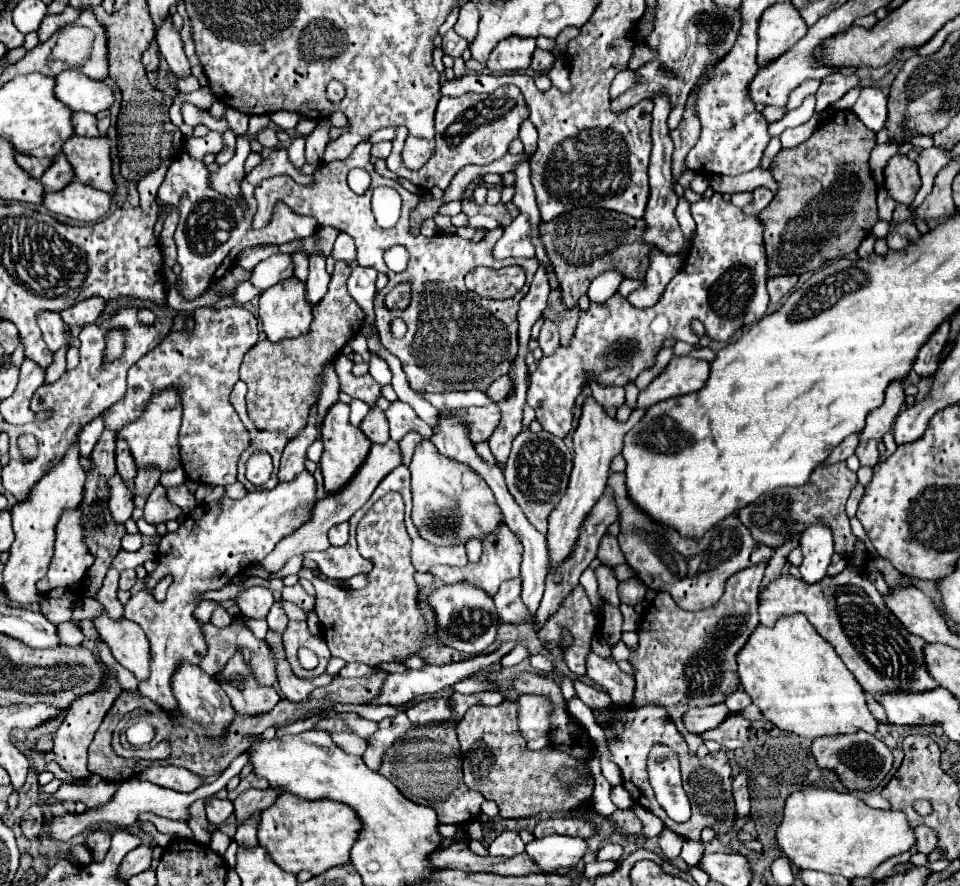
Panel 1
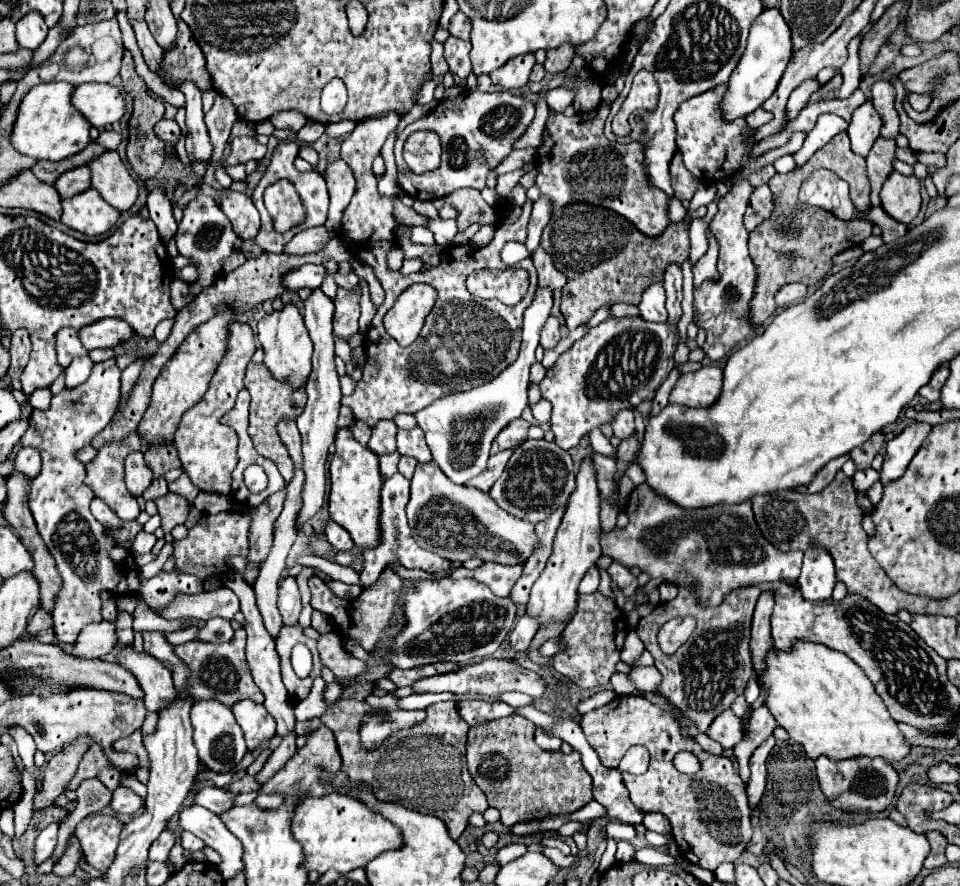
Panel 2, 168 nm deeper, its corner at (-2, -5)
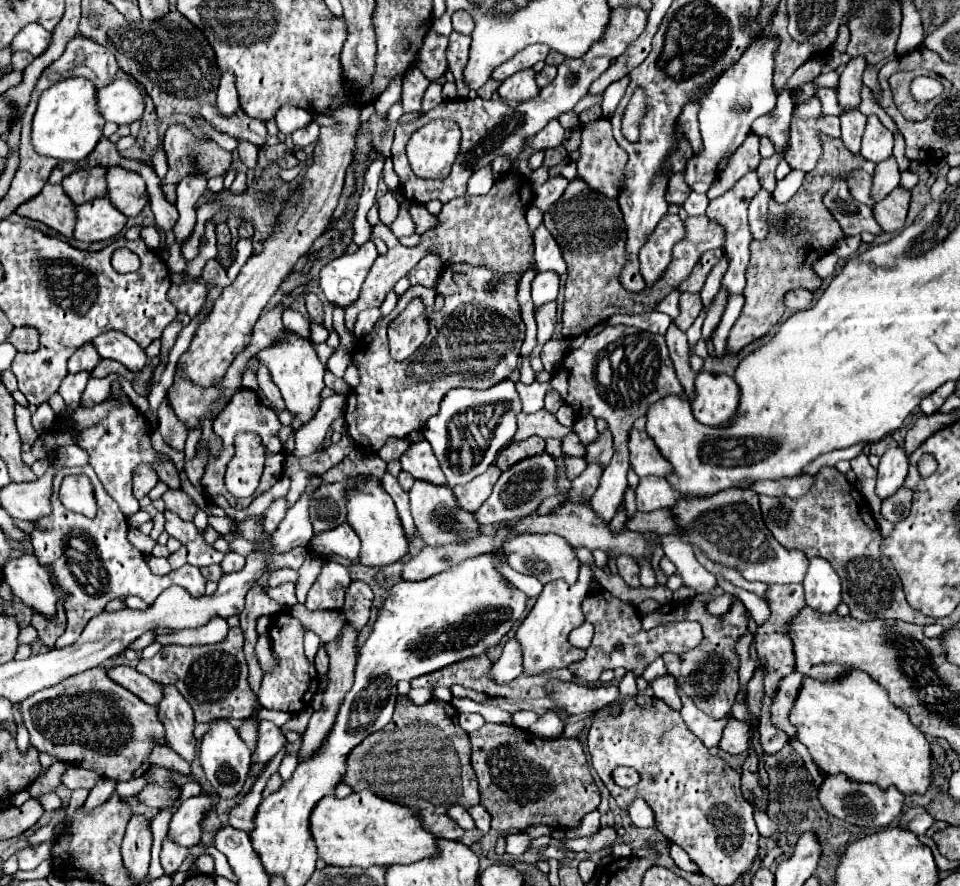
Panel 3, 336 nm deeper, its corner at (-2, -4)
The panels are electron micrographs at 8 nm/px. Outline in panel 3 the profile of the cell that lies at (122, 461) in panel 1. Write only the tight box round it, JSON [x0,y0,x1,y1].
[134,466,158,500]

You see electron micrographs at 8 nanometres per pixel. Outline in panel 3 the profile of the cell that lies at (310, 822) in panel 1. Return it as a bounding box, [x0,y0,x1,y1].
[312,792,438,866]

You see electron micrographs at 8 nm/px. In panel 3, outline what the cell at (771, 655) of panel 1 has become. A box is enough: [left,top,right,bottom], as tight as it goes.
[790,672,932,794]

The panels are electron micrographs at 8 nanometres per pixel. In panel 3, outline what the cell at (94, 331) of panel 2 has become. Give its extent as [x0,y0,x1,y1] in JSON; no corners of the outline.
[92,332,146,372]

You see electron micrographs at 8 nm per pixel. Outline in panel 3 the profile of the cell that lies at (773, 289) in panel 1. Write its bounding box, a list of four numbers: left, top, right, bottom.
[784,288,814,312]

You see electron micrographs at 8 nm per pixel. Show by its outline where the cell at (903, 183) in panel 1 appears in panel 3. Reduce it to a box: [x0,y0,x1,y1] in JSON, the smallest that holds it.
[874,186,910,232]

